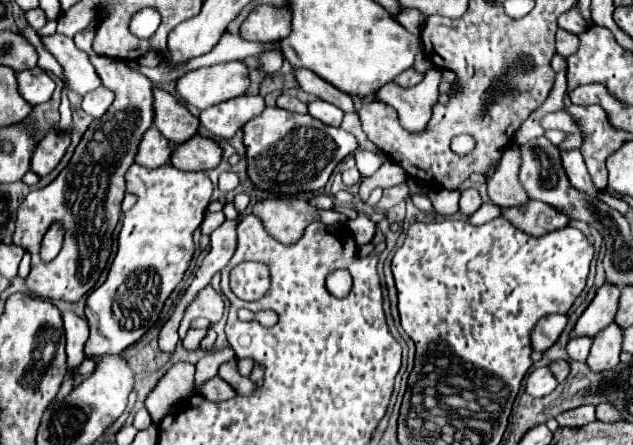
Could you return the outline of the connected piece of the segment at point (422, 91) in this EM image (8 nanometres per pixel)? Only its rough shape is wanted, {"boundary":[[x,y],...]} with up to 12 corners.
{"boundary":[[430,66],[420,84],[390,82],[374,100],[394,106],[410,132],[426,128],[438,102],[442,70]]}

